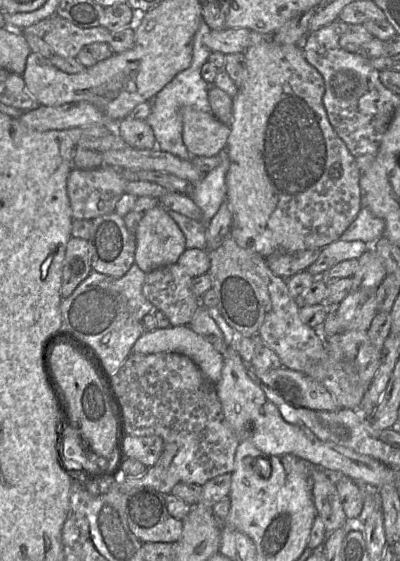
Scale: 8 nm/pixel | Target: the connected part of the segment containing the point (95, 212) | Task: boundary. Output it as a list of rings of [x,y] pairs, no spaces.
[[[103,165],[90,170],[73,168],[67,180],[73,219],[93,220],[115,212],[128,182],[113,167]]]

